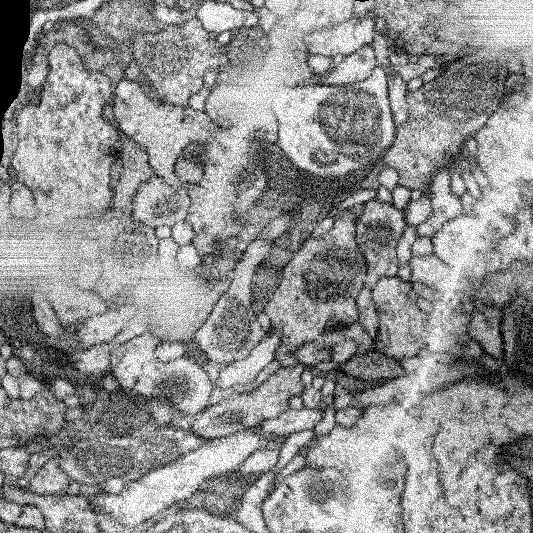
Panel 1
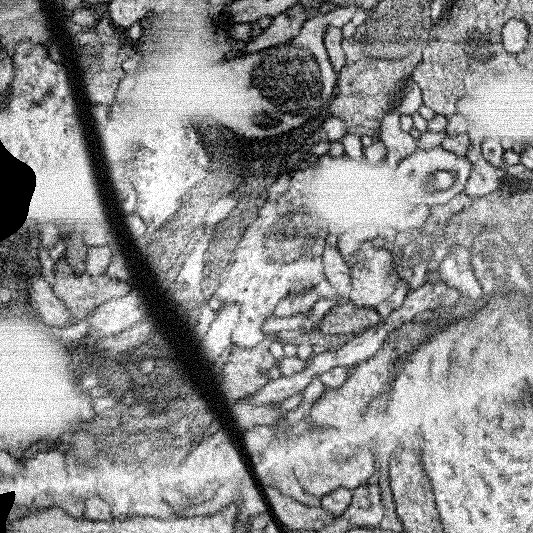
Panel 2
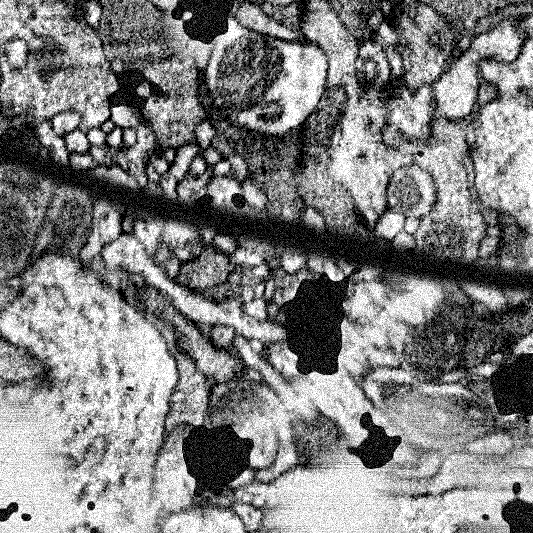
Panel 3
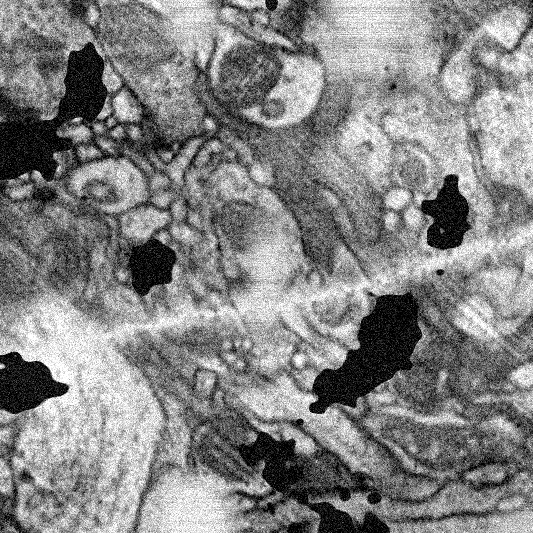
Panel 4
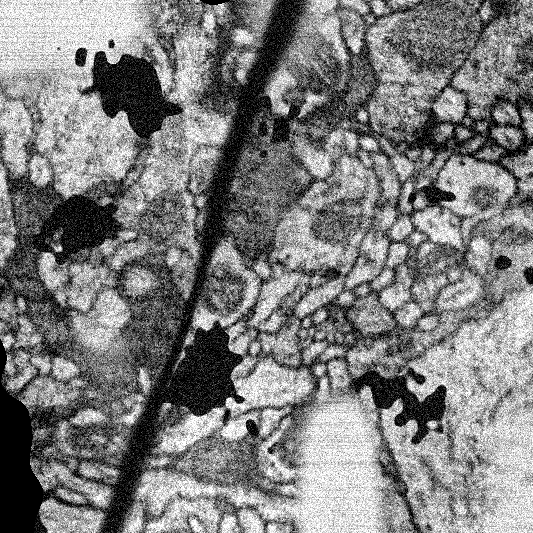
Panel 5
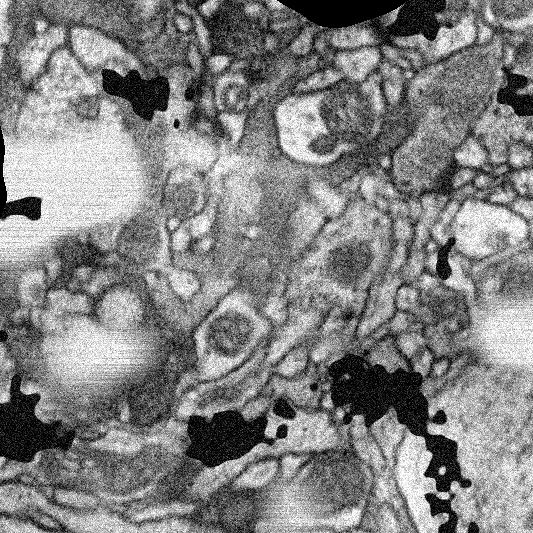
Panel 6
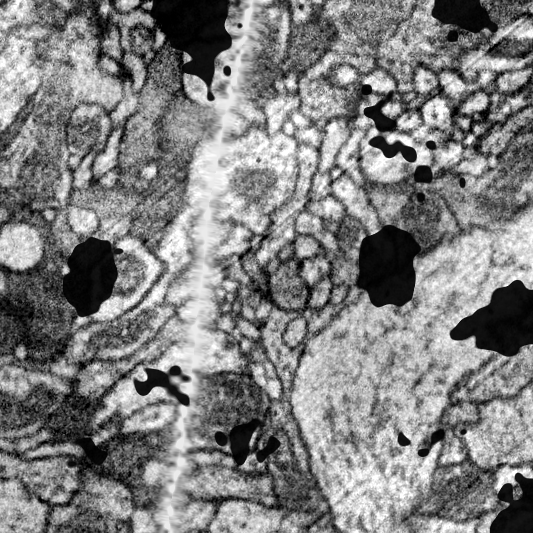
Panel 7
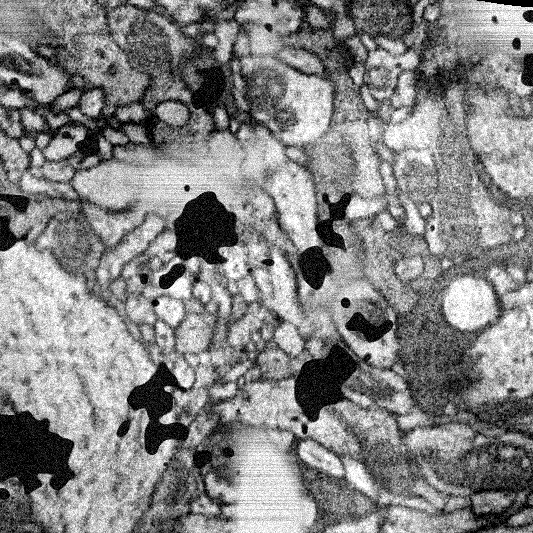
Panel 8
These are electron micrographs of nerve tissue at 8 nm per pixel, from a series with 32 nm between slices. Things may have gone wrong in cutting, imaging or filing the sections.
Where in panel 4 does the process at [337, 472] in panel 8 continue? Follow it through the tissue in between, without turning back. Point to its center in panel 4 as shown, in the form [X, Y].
[300, 444]

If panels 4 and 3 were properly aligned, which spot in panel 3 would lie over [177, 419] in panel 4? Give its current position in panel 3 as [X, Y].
[192, 378]

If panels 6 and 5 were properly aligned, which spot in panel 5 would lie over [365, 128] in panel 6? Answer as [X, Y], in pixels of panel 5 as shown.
[330, 77]

